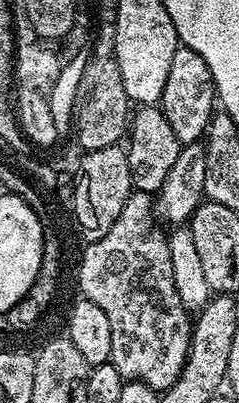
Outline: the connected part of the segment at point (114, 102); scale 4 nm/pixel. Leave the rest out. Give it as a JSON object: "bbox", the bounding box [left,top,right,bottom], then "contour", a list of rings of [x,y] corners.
{"bbox":[74,52,130,153],"contour":[[[93,52],[78,87],[74,124],[80,130],[85,151],[93,153],[111,145],[120,145],[130,129],[130,102],[122,87],[122,71],[111,52]]]}

